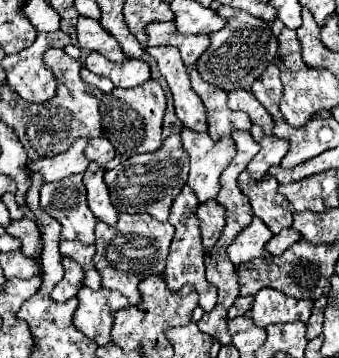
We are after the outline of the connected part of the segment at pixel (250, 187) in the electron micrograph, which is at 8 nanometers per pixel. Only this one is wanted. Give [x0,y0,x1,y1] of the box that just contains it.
[238,171,294,235]

